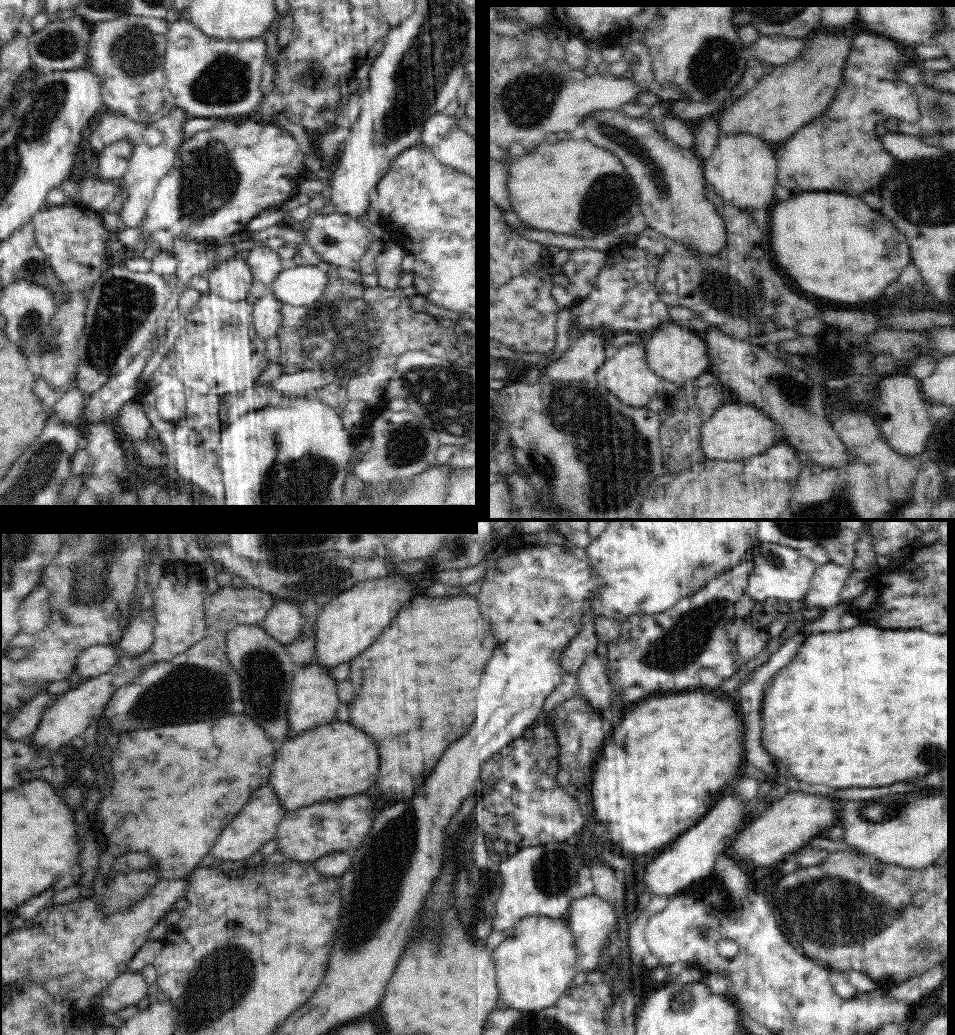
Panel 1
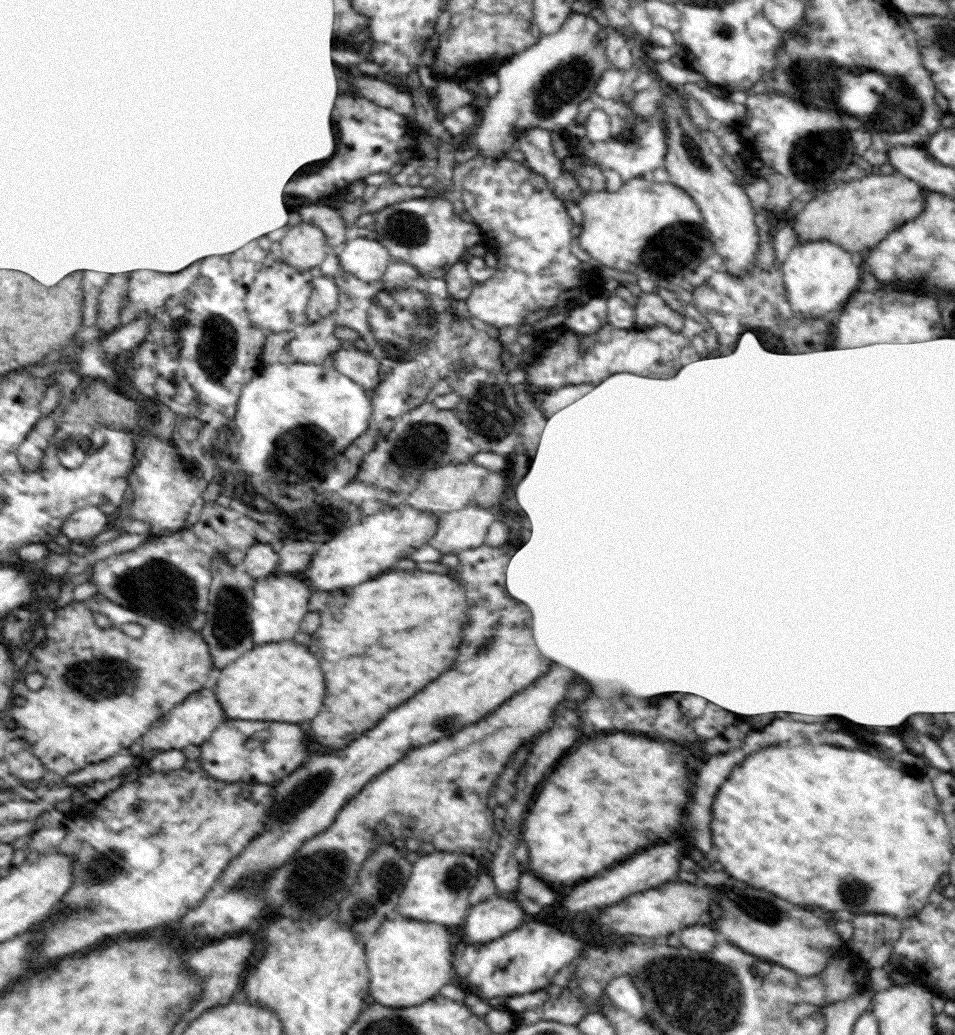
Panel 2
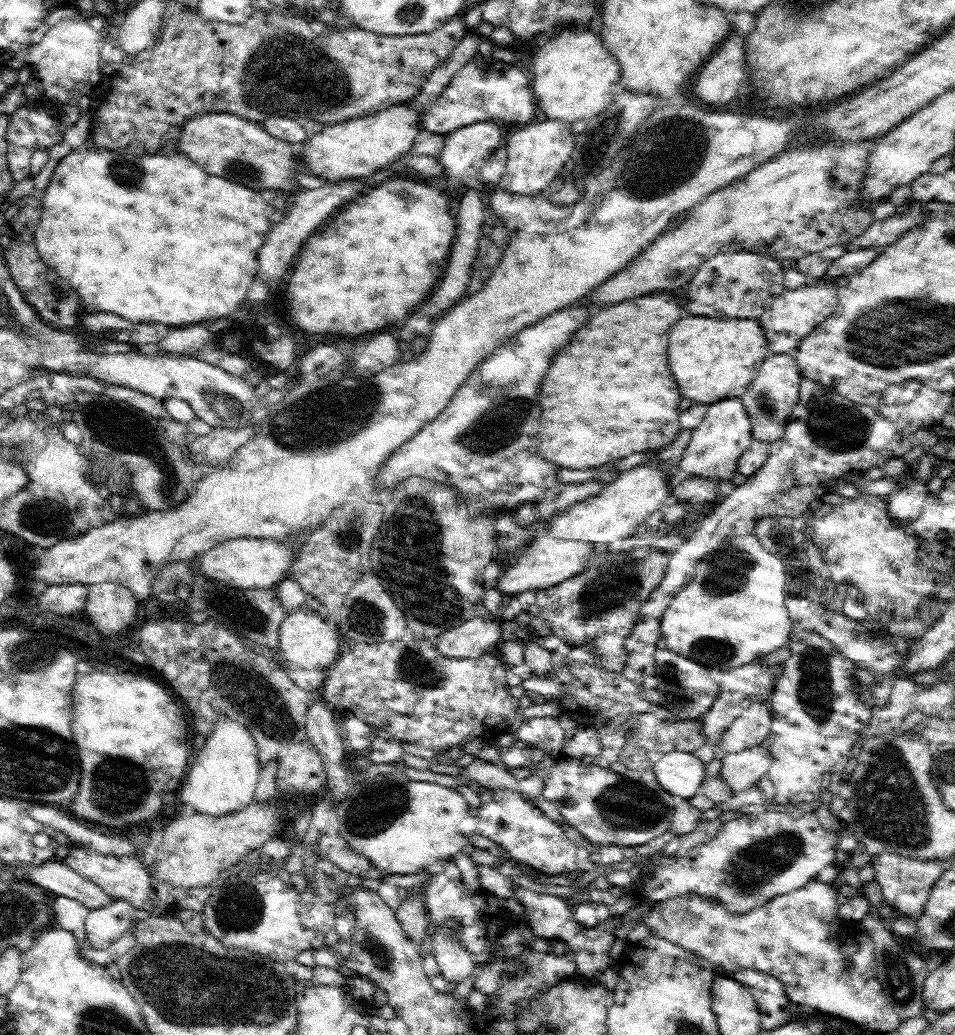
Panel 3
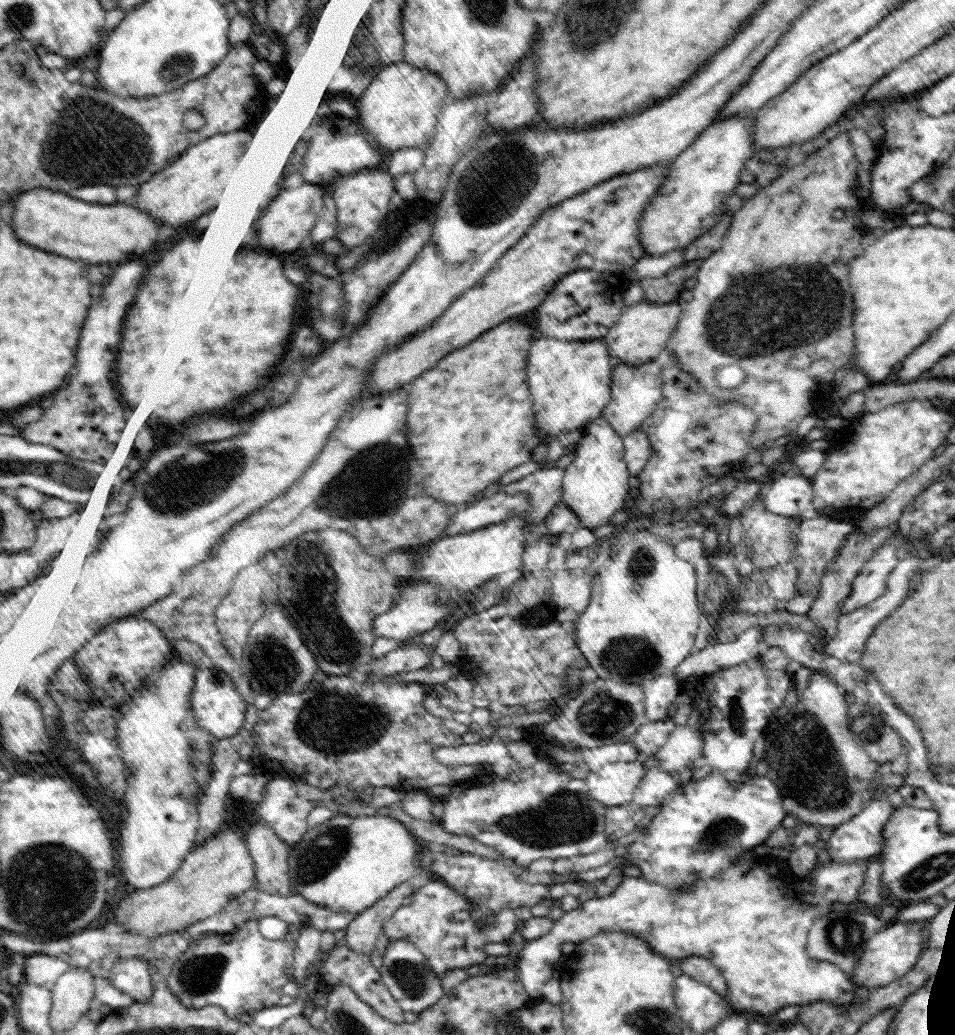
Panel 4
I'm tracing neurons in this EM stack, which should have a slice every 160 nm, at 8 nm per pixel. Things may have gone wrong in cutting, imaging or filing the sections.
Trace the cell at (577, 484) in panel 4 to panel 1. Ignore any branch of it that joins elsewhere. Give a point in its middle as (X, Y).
(314, 701)

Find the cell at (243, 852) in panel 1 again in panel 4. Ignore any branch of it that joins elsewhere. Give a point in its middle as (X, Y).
(642, 331)

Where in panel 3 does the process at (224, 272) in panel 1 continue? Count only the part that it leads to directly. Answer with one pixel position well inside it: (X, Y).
(739, 771)

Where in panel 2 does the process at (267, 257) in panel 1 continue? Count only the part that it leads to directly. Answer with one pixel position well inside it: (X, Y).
(330, 223)

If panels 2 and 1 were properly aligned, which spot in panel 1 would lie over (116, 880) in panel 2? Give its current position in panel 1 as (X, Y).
(240, 987)

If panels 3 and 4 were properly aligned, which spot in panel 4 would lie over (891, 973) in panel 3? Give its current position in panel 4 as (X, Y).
(838, 946)

